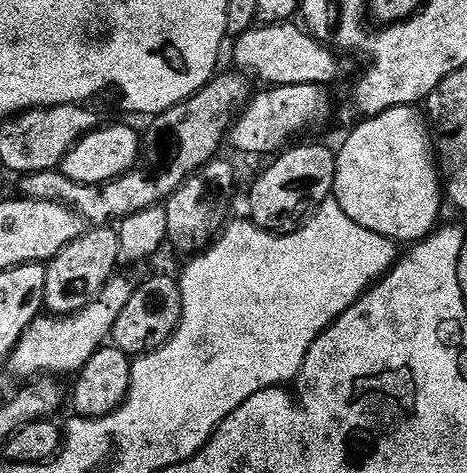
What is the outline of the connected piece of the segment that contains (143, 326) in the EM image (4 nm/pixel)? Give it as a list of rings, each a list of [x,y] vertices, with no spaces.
[[[158,274],[147,282],[139,281],[132,292],[132,300],[116,320],[109,341],[120,352],[130,355],[131,359],[142,357],[144,354],[156,352],[178,330],[182,322],[182,283],[170,274]]]

